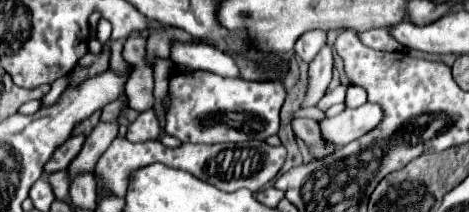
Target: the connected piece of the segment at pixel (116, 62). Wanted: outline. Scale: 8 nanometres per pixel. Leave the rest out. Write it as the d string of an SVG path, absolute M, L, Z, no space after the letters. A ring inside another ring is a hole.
M116 41L116 43L112 43L112 45L114 45L114 53L112 53L112 59L110 59L112 69L114 69L114 71L118 71L118 75L128 73L126 69L130 69L130 65L124 61L124 57L122 57L122 53L120 53L120 43Z

